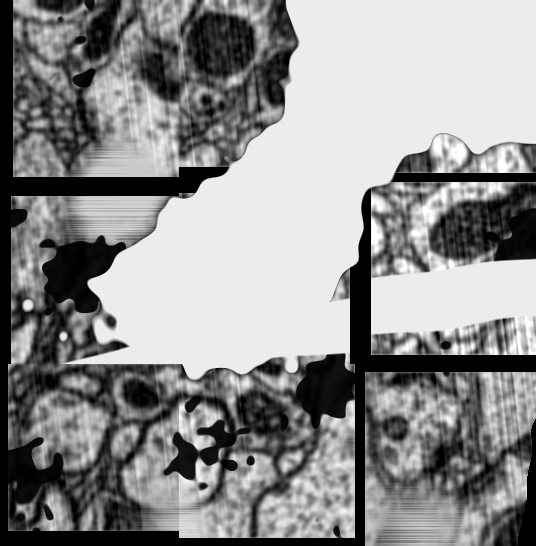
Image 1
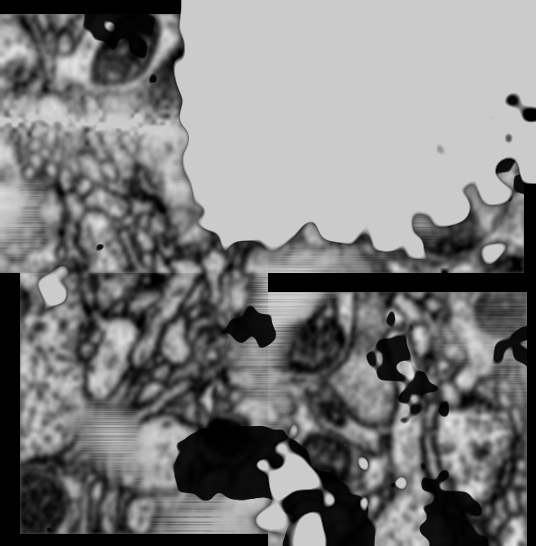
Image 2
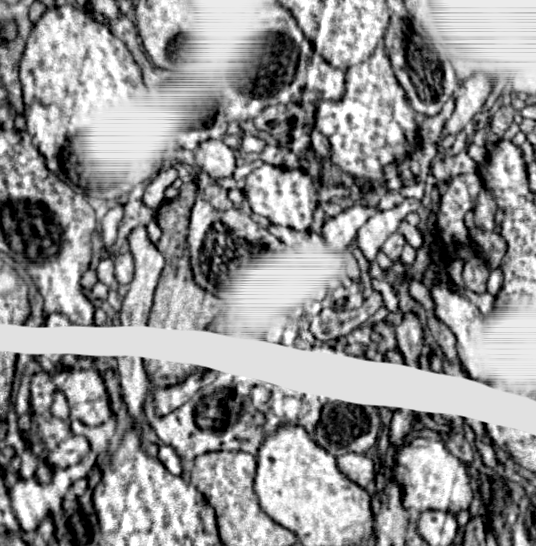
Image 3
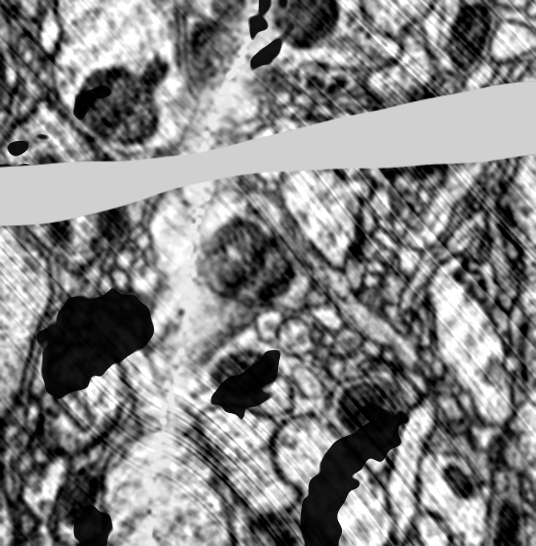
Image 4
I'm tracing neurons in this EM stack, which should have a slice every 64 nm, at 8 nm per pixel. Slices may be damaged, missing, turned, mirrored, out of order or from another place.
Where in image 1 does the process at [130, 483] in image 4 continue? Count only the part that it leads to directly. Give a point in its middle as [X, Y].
[310, 531]

